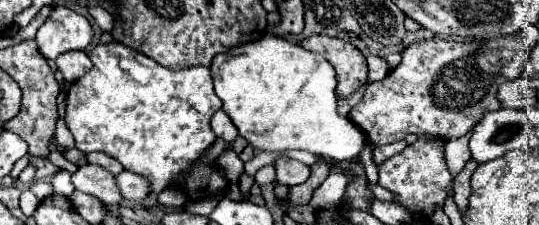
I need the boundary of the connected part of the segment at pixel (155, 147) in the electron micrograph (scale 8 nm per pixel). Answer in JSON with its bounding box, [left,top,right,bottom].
[66,42,228,198]

